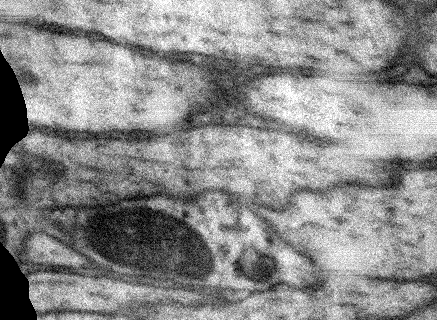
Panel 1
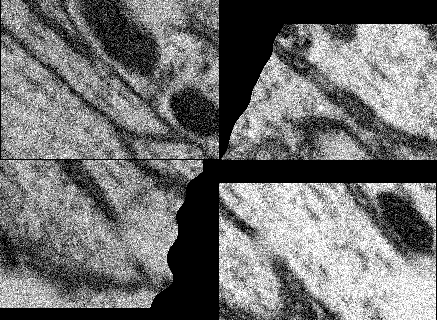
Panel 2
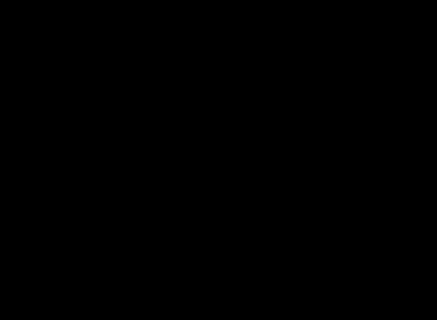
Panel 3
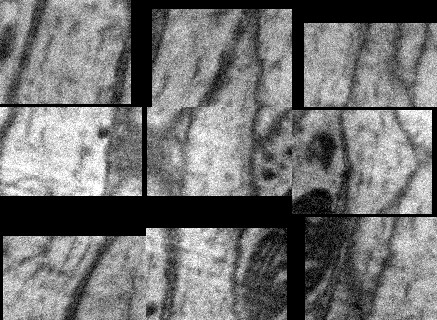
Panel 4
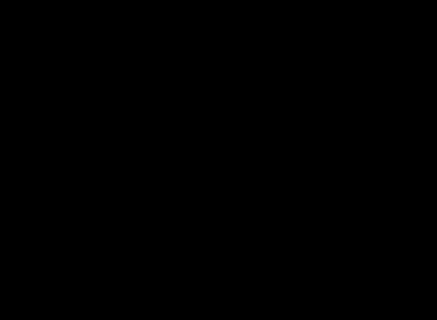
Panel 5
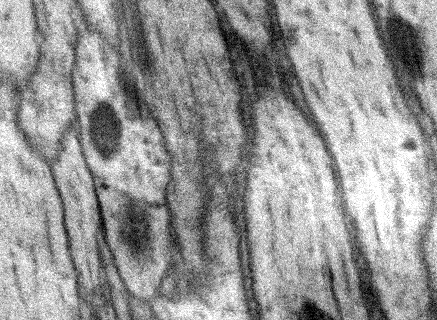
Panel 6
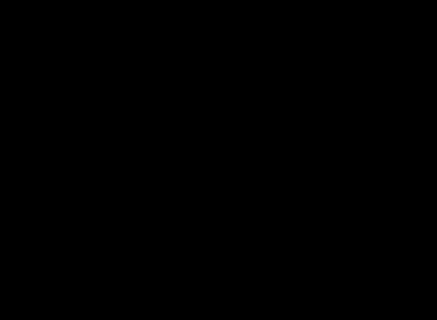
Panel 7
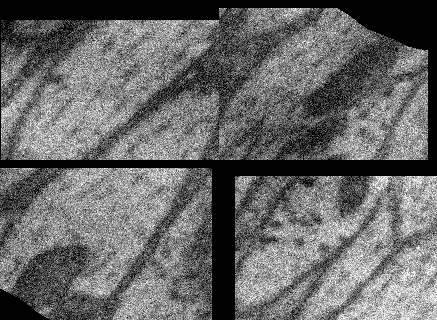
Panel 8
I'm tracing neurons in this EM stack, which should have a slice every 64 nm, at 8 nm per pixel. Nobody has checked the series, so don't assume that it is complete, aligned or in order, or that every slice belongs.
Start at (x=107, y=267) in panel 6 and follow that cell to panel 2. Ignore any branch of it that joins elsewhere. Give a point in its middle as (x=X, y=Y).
(x=53, y=10)

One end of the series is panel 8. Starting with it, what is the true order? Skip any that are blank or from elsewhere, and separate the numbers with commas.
8, 6, 2, 1, 4

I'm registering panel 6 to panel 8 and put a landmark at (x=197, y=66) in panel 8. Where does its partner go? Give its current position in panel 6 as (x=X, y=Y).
(x=287, y=64)

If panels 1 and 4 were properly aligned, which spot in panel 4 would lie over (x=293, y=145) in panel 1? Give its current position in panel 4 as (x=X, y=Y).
(x=220, y=90)

